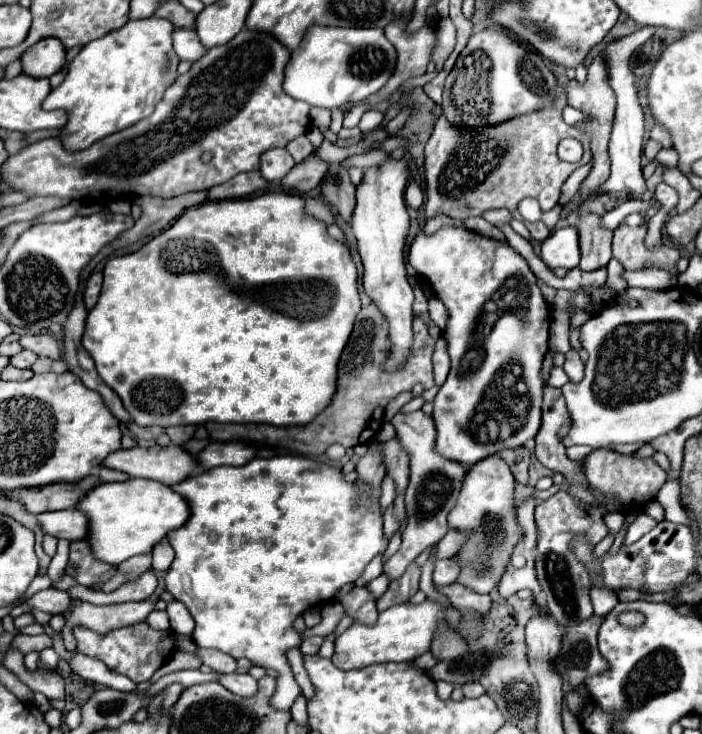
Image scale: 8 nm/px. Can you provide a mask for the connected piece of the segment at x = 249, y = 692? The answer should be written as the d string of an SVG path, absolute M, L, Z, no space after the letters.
M236 673L222 675L222 677L220 677L220 683L222 683L228 691L232 691L232 693L236 693L236 695L240 695L240 697L252 697L252 695L256 695L256 691L258 691L256 679L250 677L248 673L246 673L246 675L236 675Z

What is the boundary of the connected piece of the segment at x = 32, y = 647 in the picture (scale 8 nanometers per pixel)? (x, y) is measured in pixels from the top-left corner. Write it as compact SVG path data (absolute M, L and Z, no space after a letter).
M44 633L38 637L30 637L30 635L16 635L12 639L12 649L18 649L22 655L30 653L30 651L42 651L46 647L52 647L52 639Z

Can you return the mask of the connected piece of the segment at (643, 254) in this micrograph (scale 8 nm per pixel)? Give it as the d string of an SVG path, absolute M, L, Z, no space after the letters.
M628 215L618 229L614 231L612 239L612 253L628 271L640 269L666 269L670 271L672 281L678 279L676 263L680 259L680 251L674 247L660 247L656 251L648 251L644 247L646 223L640 215Z

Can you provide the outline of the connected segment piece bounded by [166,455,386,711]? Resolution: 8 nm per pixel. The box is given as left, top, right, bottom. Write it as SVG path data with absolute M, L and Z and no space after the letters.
M276 455L270 459L258 457L258 459L252 459L250 463L246 463L242 467L214 467L212 471L190 475L188 479L172 485L172 491L176 491L178 495L182 495L182 499L186 499L186 503L190 505L190 517L188 517L188 523L184 527L168 533L168 543L176 551L176 559L166 573L166 589L174 595L174 599L182 601L188 607L188 611L192 613L192 617L196 621L196 629L192 633L192 639L196 641L198 647L218 649L222 653L232 655L234 659L246 657L260 667L272 667L278 673L278 677L276 677L276 691L270 699L270 705L276 709L288 711L292 707L292 703L302 695L288 659L286 659L286 651L292 647L298 647L302 643L302 635L296 633L292 625L304 609L316 605L318 601L330 601L342 585L354 583L364 573L364 567L378 553L384 553L386 541L384 541L384 533L382 533L380 505L372 503L368 499L368 491L364 491L364 487L358 487L358 485L354 487L354 483L346 483L342 479L342 471L334 469L328 463L318 463L318 461L314 461L310 457L302 457L302 455Z

